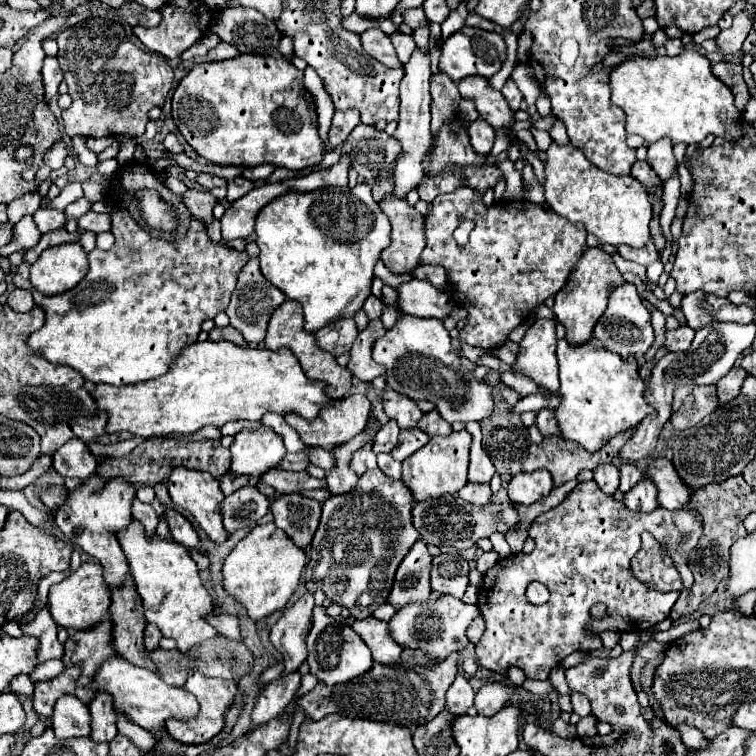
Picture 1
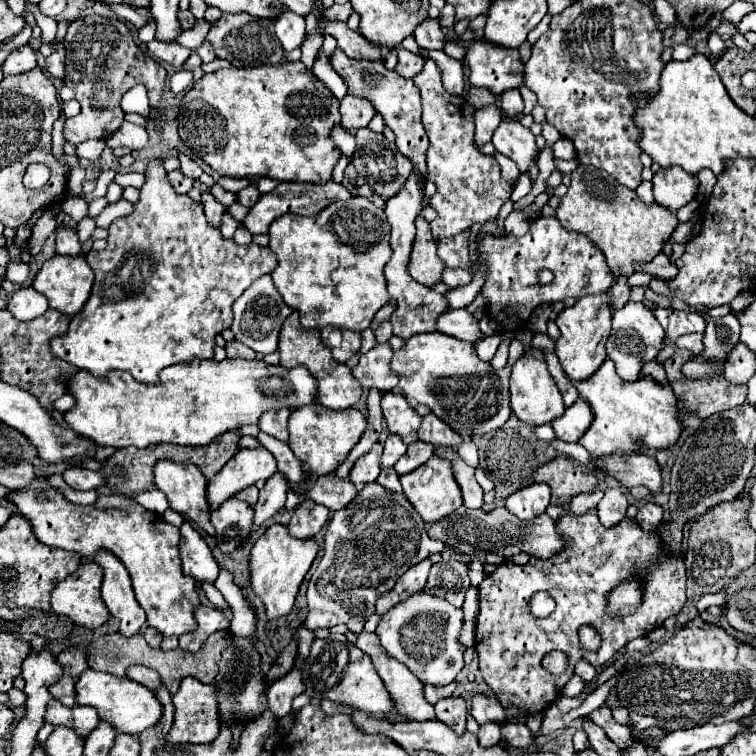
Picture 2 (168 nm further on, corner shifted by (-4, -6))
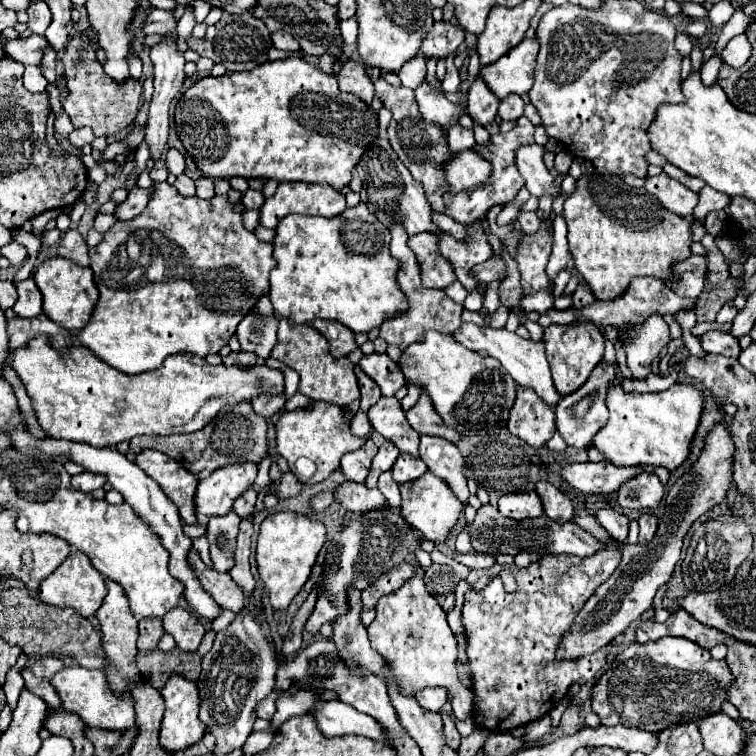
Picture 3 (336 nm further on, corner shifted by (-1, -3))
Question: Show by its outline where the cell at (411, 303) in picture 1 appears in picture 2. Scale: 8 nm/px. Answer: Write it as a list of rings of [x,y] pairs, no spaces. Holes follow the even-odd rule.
[[[451,310],[445,312],[445,316],[439,316],[439,332],[473,344],[485,338],[485,334],[479,330],[477,318],[467,310]]]

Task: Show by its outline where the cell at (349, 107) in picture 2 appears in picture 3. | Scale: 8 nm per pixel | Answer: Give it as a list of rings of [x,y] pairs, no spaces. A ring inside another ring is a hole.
[[[348,59],[342,67],[342,71],[336,75],[338,83],[340,83],[340,91],[352,93],[356,97],[360,97],[364,103],[372,103],[374,97],[374,85],[366,73],[366,69],[358,63]]]

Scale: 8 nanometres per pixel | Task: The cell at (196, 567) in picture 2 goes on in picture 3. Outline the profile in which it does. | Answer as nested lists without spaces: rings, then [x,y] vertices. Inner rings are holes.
[[[192,549],[192,553],[188,553],[188,563],[192,563],[192,571],[196,571],[198,575],[198,581],[202,585],[202,589],[206,589],[206,593],[210,593],[218,605],[238,613],[246,607],[246,597],[244,593],[240,591],[240,587],[230,579],[228,573],[216,573],[212,569],[208,569],[198,551]]]

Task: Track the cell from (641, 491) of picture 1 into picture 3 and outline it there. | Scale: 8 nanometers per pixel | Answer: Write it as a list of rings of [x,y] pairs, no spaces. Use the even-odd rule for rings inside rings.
[[[642,513],[638,517],[638,525],[640,525],[640,535],[638,535],[638,543],[650,543],[656,527],[658,527],[658,517],[652,513]]]

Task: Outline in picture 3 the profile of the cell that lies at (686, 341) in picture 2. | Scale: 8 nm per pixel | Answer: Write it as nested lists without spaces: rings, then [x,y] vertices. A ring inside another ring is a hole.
[[[708,331],[700,337],[700,345],[706,353],[720,353],[726,357],[738,357],[740,345],[738,339],[734,339],[730,333],[724,331]]]

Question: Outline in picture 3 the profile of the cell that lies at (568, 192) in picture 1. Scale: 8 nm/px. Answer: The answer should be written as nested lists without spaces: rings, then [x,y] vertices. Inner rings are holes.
[[[600,173],[582,175],[582,177],[576,181],[576,191],[574,191],[572,195],[568,195],[568,199],[564,201],[564,219],[566,219],[566,223],[568,223],[568,245],[570,245],[570,253],[572,253],[572,257],[574,257],[574,265],[576,265],[576,269],[578,269],[578,273],[580,273],[580,275],[586,279],[586,283],[590,285],[592,293],[596,295],[596,299],[600,299],[600,301],[610,301],[610,299],[622,295],[634,275],[650,275],[650,277],[658,277],[658,279],[668,279],[668,277],[670,277],[670,265],[672,265],[674,261],[682,261],[682,259],[690,257],[690,243],[692,243],[692,239],[690,239],[690,219],[684,219],[684,217],[680,217],[680,215],[676,215],[676,213],[670,213],[670,211],[664,209],[664,207],[656,201],[656,197],[652,197],[644,187],[642,187],[642,189],[630,187],[630,185],[626,185],[618,175],[614,175],[614,177],[600,175]]]

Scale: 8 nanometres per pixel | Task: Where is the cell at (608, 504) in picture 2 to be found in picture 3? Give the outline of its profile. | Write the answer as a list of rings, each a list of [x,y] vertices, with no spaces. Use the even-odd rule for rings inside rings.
[[[606,507],[606,509],[598,509],[596,511],[596,521],[616,539],[616,541],[626,541],[628,537],[628,517],[624,513],[620,513],[618,509]]]

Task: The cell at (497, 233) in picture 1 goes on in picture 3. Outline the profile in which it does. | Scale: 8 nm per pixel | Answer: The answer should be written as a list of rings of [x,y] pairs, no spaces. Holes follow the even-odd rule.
[[[540,219],[536,235],[522,235],[516,247],[516,263],[522,277],[522,293],[534,295],[538,291],[552,291],[554,281],[546,275],[546,261],[552,249],[552,229],[546,219]]]

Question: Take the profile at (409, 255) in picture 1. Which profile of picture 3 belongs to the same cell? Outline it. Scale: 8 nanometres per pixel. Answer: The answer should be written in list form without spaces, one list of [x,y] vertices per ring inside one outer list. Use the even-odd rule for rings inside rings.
[[[416,233],[408,239],[408,247],[416,253],[418,265],[422,269],[422,281],[432,289],[446,289],[456,281],[452,265],[438,253],[434,233]]]

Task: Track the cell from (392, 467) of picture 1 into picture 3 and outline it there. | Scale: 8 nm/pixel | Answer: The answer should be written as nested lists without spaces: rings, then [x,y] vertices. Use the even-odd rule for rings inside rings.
[[[384,471],[384,473],[380,475],[380,479],[378,479],[378,489],[380,489],[380,493],[388,499],[390,505],[394,505],[394,507],[400,505],[400,491],[398,491],[398,485],[394,483],[390,471]]]

